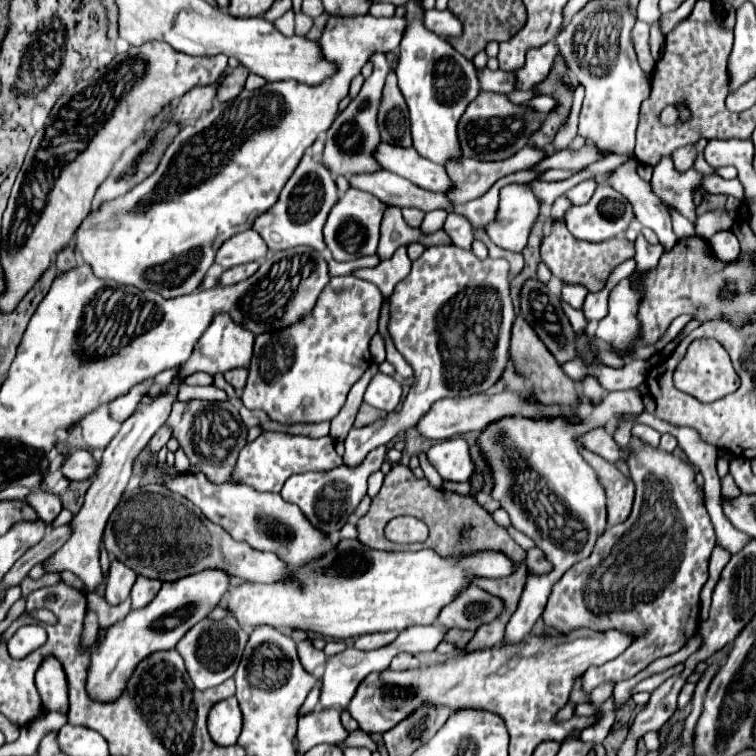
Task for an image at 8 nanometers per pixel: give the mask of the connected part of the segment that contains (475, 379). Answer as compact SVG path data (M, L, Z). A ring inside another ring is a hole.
M431 246L391 294L389 332L395 348L411 364L415 384L399 412L391 412L363 428L353 428L345 440L343 464L359 466L365 456L417 424L429 406L441 398L469 396L493 386L505 368L515 314L509 298L507 260L479 260L457 246Z

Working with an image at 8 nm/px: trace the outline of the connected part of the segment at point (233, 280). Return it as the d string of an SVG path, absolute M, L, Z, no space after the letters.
M251 262L251 264L245 264L245 266L237 266L237 268L229 268L221 274L219 278L219 286L231 286L231 284L237 284L249 276L253 276L257 272L259 264L257 262Z

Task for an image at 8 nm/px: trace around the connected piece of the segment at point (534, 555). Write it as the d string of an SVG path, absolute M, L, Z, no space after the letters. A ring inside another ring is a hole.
M531 548L527 550L527 556L529 556L529 562L525 558L525 566L527 566L527 572L529 574L535 574L535 576L541 576L541 574L549 574L553 570L553 564L545 558L545 554L541 552L541 548Z

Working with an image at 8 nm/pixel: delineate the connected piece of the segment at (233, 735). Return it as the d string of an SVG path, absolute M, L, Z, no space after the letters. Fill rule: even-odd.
M225 698L209 710L207 728L215 744L233 746L241 734L241 708L237 698Z

